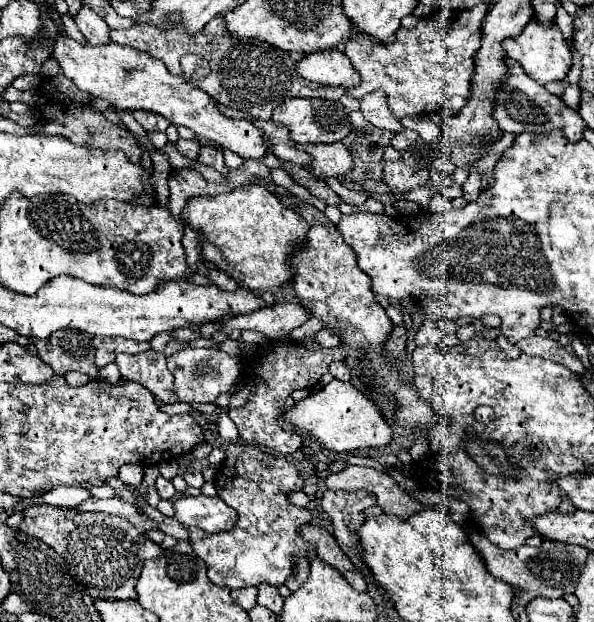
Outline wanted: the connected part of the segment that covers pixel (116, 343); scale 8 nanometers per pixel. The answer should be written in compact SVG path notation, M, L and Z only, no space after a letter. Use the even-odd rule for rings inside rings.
M94 336L94 348L96 348L96 366L102 368L110 362L114 362L116 354L126 352L126 354L140 354L150 350L150 342L132 342L126 338L100 338Z

